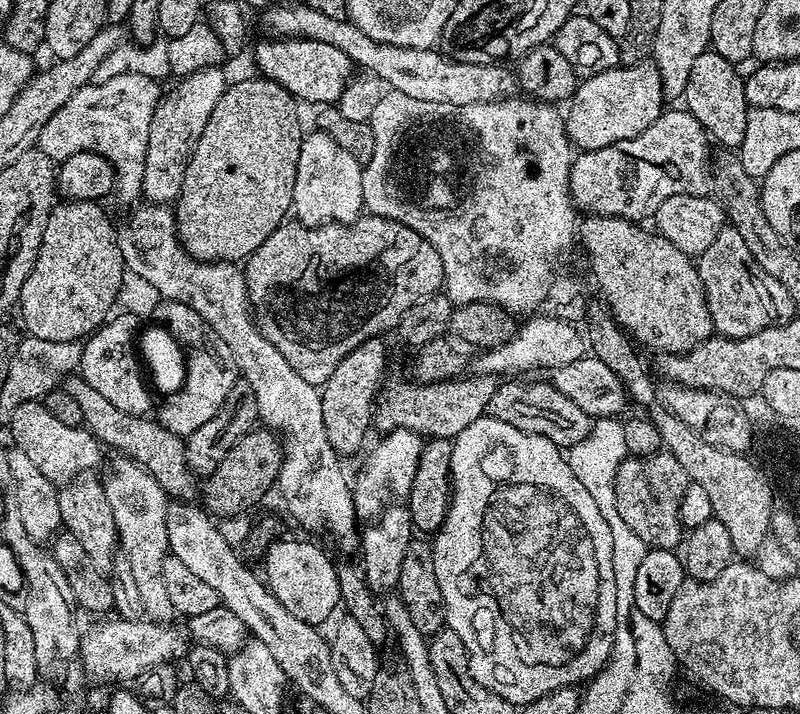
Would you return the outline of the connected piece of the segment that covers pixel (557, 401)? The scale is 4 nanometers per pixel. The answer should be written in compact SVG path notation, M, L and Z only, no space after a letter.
M512 378L509 384L497 383L494 394L490 394L487 415L498 418L498 422L510 422L510 426L518 426L523 432L536 432L554 442L557 448L567 450L573 448L594 423L593 417L587 416L577 404L570 402L562 390L558 390L551 382L544 384L536 380L533 384L523 384L520 378Z

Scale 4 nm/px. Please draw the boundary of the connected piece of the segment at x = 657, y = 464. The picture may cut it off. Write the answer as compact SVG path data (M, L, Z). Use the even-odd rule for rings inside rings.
M661 450L652 456L629 455L623 460L616 468L616 485L612 494L618 502L618 514L622 514L626 526L630 526L642 542L646 542L649 548L676 550L686 536L680 511L689 483L686 470L682 470L678 458Z

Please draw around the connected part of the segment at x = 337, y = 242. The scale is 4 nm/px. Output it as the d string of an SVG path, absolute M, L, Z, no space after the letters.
M361 214L351 222L333 222L315 226L299 222L279 224L274 230L274 234L270 234L270 238L266 238L266 242L262 242L262 246L258 246L258 250L254 250L251 256L243 261L242 271L248 291L248 302L255 322L260 327L260 333L270 342L274 342L274 346L278 346L282 358L286 358L286 362L290 362L290 366L294 366L294 370L298 370L298 374L302 374L302 378L306 378L306 382L317 386L324 385L330 378L330 374L333 374L337 369L338 364L356 347L368 339L385 334L384 332L390 331L391 328L393 331L399 325L402 314L406 314L406 310L410 310L410 306L414 306L414 302L437 295L441 291L444 280L442 258L438 254L438 250L434 250L434 246L429 240L422 238L417 232L410 230L410 226L406 226L402 222L371 214Z

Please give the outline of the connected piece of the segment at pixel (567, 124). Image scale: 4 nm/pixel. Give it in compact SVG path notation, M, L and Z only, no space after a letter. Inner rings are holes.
M641 62L607 68L585 75L577 83L576 93L567 101L568 116L563 117L564 130L577 149L589 152L638 138L646 126L653 124L666 108L662 78L655 63Z

